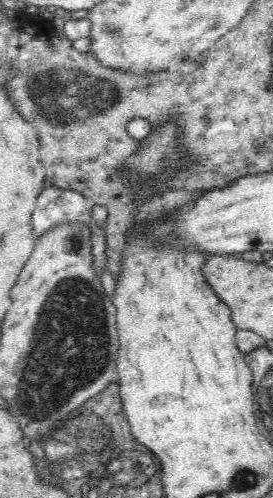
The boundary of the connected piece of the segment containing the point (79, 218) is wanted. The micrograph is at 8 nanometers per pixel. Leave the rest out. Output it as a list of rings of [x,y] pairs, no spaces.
[[[46,188],[38,202],[32,216],[36,236],[44,236],[64,222],[81,222],[88,227],[95,226],[92,210],[94,202],[82,193],[72,189]]]

